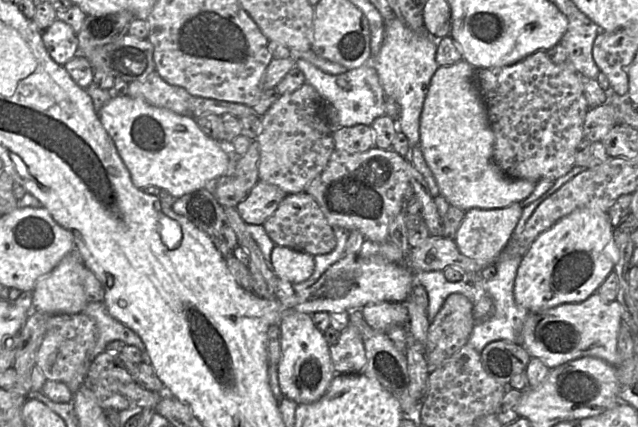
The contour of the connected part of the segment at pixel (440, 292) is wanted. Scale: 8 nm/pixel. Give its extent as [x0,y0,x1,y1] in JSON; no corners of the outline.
[415,271,475,323]

